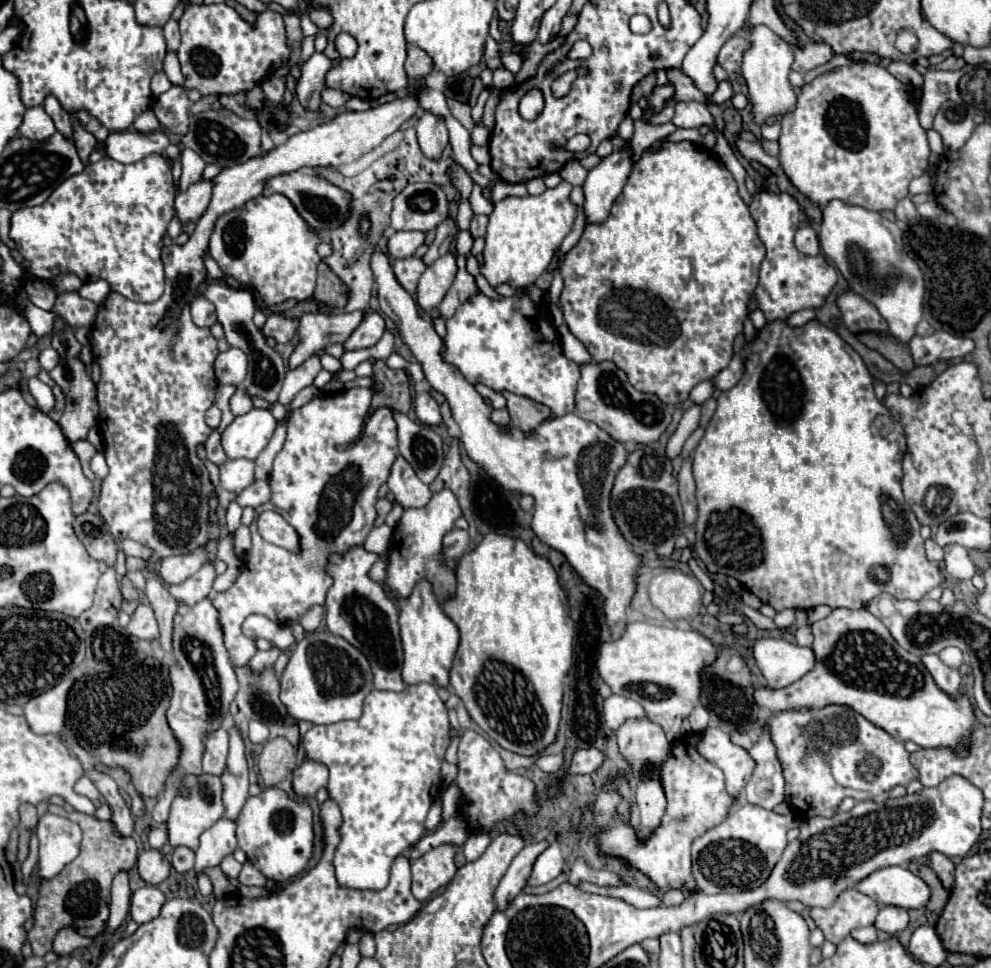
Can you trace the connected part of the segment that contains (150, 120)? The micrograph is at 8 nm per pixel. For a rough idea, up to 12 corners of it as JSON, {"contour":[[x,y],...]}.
{"contour":[[148,109],[136,119],[140,133],[150,133],[160,127],[154,111]]}

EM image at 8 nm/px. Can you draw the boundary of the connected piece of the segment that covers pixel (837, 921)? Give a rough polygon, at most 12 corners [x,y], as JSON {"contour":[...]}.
{"contour":[[856,889],[810,917],[834,945],[872,925],[878,903]]}

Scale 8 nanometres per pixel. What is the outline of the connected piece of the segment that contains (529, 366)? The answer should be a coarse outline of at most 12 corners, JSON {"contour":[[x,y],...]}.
{"contour":[[526,289],[446,321],[460,375],[574,411],[578,365]]}

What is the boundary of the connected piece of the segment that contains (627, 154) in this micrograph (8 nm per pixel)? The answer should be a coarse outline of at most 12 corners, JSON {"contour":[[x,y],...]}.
{"contour":[[632,151],[594,167],[584,189],[586,223],[606,221],[632,171]]}

